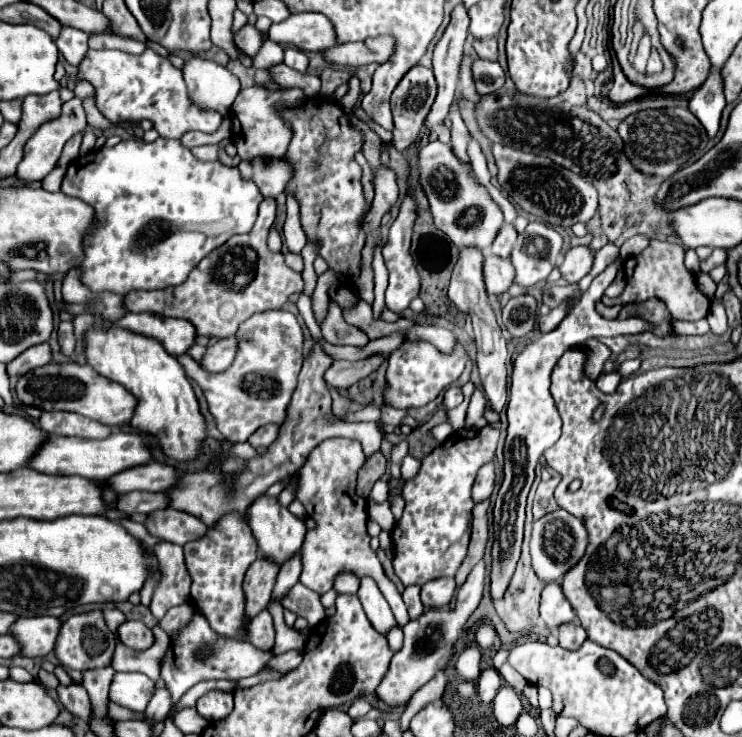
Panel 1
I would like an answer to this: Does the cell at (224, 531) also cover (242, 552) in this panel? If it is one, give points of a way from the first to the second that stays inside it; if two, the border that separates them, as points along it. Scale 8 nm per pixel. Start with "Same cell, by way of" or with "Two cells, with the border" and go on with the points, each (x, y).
Same cell, by way of (242, 537)

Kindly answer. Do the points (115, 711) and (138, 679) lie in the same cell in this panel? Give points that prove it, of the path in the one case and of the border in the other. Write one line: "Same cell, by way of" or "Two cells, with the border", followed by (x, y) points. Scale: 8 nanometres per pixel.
Two cells, with the border (109, 702), (117, 703), (118, 705), (121, 705), (122, 707), (129, 709), (131, 712), (135, 714), (145, 713)

